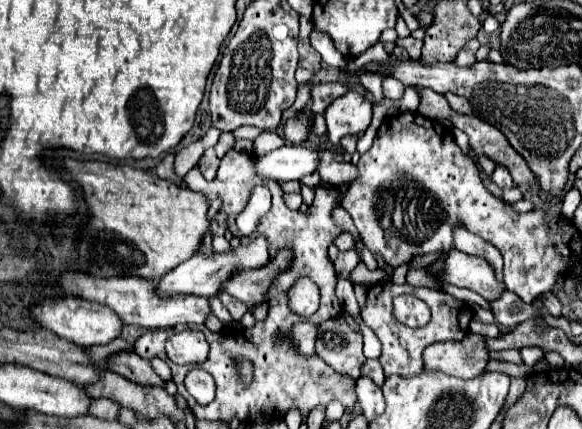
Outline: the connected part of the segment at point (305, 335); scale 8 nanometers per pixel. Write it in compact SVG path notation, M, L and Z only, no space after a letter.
M305 324L305 326L295 326L293 328L293 338L299 346L299 352L303 356L313 356L315 354L315 338L317 338L317 324Z

